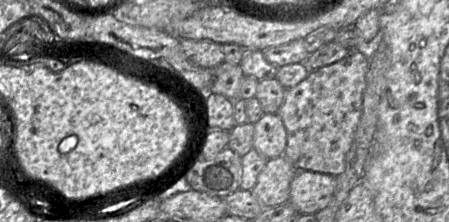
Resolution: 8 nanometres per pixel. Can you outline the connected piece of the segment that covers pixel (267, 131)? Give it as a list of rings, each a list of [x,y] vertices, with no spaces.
[[[264,113],[254,124],[253,148],[266,159],[284,155],[287,132],[278,113]]]

